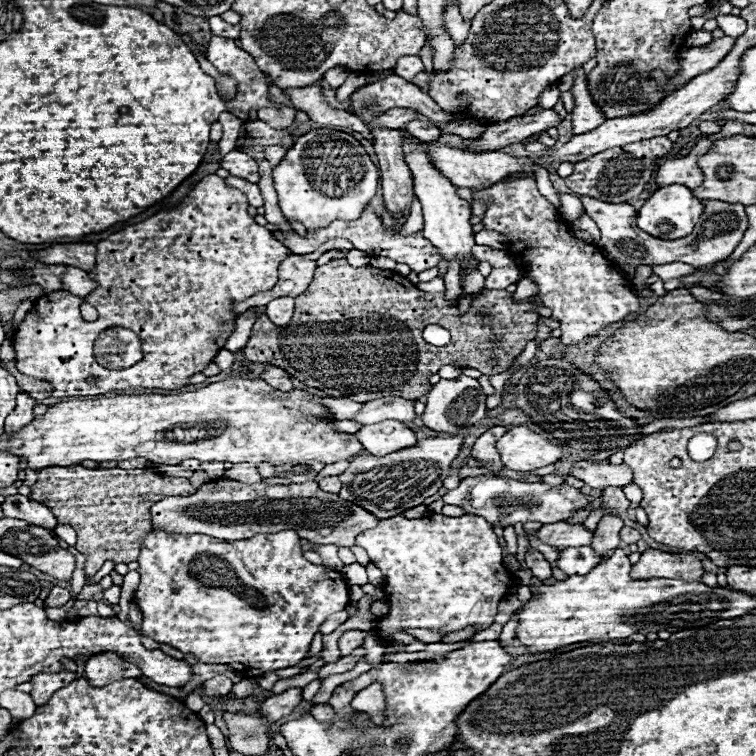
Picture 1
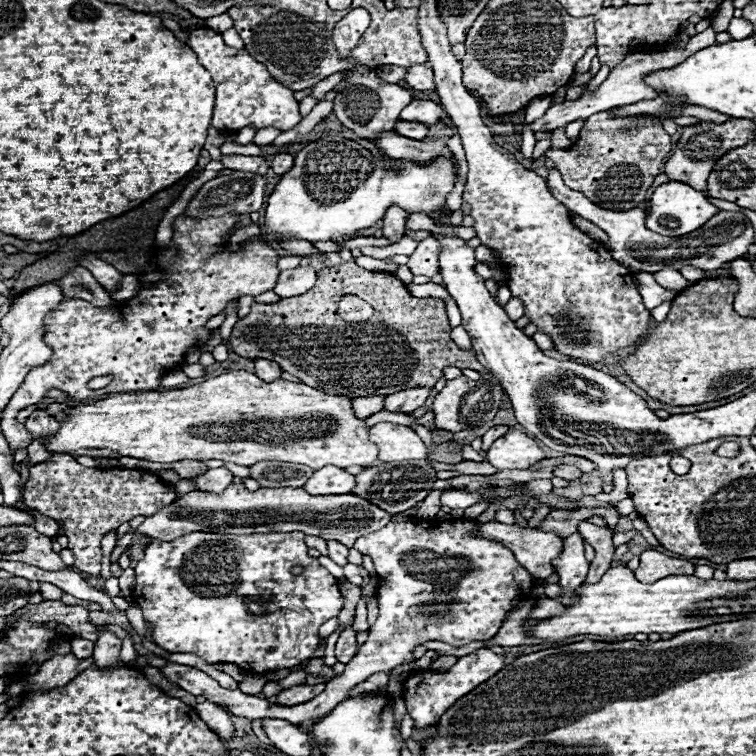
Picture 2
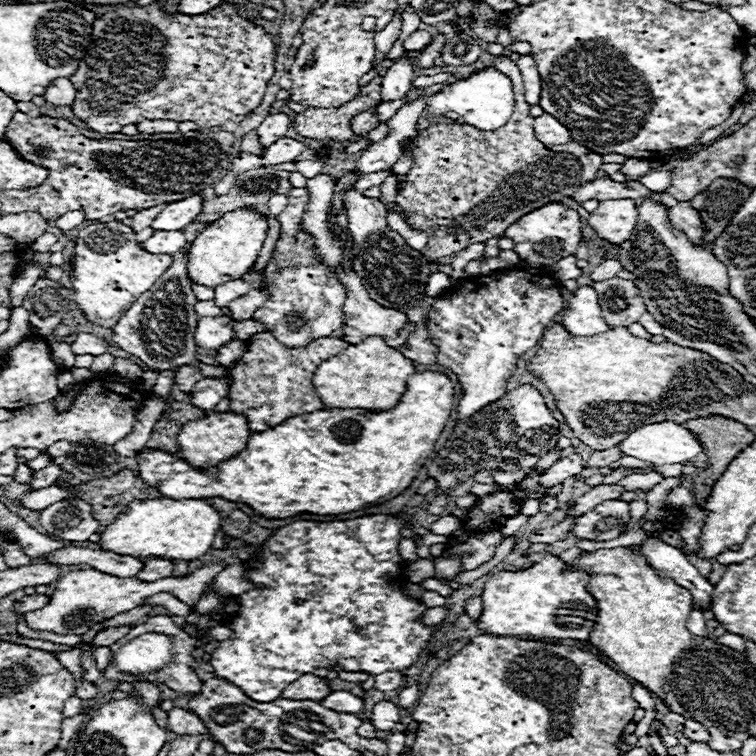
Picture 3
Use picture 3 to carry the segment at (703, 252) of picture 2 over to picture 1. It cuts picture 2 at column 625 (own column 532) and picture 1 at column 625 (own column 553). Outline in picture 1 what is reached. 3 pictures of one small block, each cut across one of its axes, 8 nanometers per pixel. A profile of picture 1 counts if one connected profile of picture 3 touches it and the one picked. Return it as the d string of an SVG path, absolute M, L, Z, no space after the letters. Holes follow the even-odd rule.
M580 196L586 214L598 224L601 238L597 243L600 250L608 260L628 264L628 266L658 266L658 264L670 264L670 262L684 262L694 268L712 266L720 260L726 260L734 248L740 244L746 228L748 228L748 216L744 212L742 204L728 204L720 200L708 200L704 206L704 214L700 222L694 226L694 232L690 236L684 236L682 240L658 240L646 232L642 232L636 224L636 210L630 204L608 204L594 198Z

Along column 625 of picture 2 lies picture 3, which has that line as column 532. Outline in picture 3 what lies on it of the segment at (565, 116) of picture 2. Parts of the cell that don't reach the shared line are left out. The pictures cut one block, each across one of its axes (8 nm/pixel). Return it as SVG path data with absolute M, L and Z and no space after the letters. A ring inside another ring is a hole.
M520 56L518 58L518 68L522 72L522 78L524 78L524 96L526 96L526 102L528 104L538 104L540 102L540 74L538 74L538 68L536 68L536 62L532 56Z

